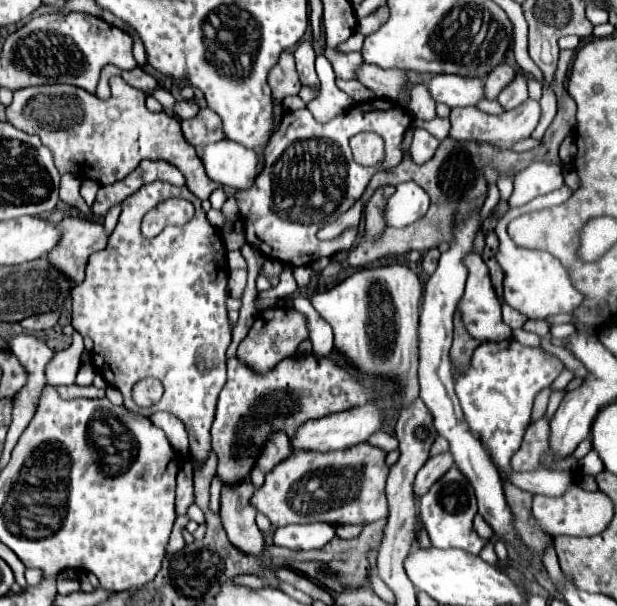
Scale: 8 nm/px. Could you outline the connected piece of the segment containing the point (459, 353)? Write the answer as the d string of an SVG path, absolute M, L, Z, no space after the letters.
M456 310L454 314L454 342L450 348L450 356L454 360L454 364L466 364L474 352L474 348L480 346L480 340L472 338L466 328L464 322L460 318L460 310Z

